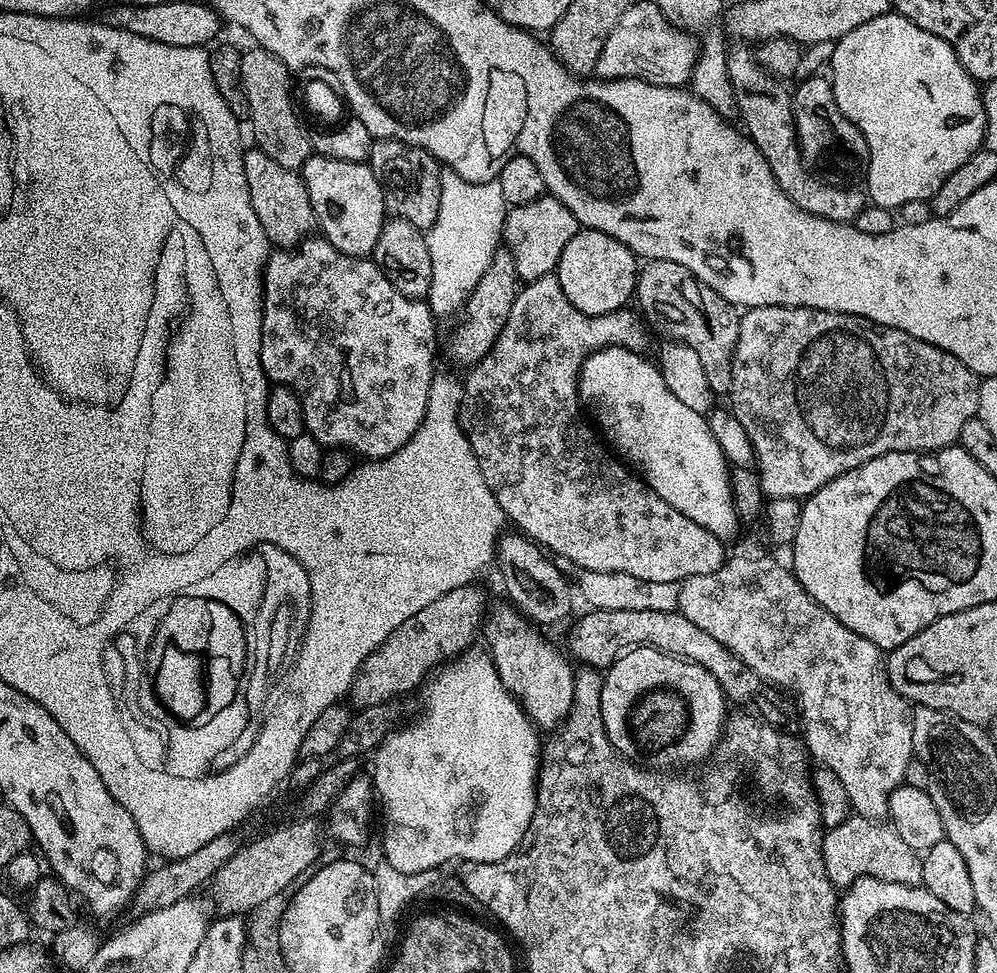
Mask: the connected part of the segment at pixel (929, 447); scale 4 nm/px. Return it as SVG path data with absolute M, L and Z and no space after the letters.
M758 306L747 309L741 315L738 342L732 352L732 390L730 407L742 422L746 434L756 451L755 471L760 478L760 487L765 497L790 498L800 500L813 496L826 482L841 476L843 472L854 470L882 454L891 452L922 452L931 454L942 448L951 448L962 434L962 426L970 422L978 410L981 377L976 376L965 364L958 362L954 354L942 350L938 346L930 346L927 338L920 340L908 330L884 328L880 324L862 316L851 316L830 310L814 310L813 308L791 308L790 306Z

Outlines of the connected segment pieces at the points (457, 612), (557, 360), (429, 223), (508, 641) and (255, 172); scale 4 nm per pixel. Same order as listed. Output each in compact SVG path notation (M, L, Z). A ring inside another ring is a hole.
M471 583L450 590L450 594L442 594L438 602L430 602L426 610L418 610L418 614L402 622L386 642L364 659L350 689L350 700L356 703L357 709L386 704L395 701L395 696L404 696L417 689L433 669L459 656L471 645L468 643L478 636L485 615L484 592L476 587Z
M555 274L527 281L517 291L514 306L510 306L510 318L506 318L506 326L502 326L502 334L498 334L494 346L490 346L486 358L471 365L469 372L472 373L469 374L468 380L466 376L463 381L464 397L460 403L460 425L468 439L470 450L474 450L474 458L478 458L478 470L482 470L482 478L486 478L486 486L490 486L492 497L498 502L505 517L511 523L513 520L520 527L517 529L528 539L536 541L540 548L547 550L553 557L570 558L570 562L576 568L630 574L630 578L642 578L642 582L680 584L695 576L717 572L726 559L725 541L710 534L710 530L698 526L698 522L690 522L690 518L686 518L686 514L678 514L678 510L674 510L674 506L670 506L670 502L662 502L662 498L658 498L658 494L654 494L654 490L648 487L639 475L633 474L631 471L628 471L629 473L623 472L619 468L619 466L621 467L619 463L616 463L617 465L604 464L602 457L591 456L588 452L580 452L580 408L582 412L580 371L586 358L603 348L628 348L632 352L640 352L648 344L649 329L641 317L635 311L632 313L630 309L631 307L625 306L610 314L598 314L597 316L582 314L582 310L578 310L572 305L570 298L566 298Z
M376 140L367 163L382 190L384 210L389 217L410 222L427 230L434 226L440 205L440 174L442 165L426 150L397 140Z
M507 607L494 609L492 617L490 612L483 625L482 636L488 639L487 651L496 662L498 678L502 678L506 690L510 690L533 725L540 730L555 730L572 709L576 681L573 665L563 651L560 653L554 645L544 641L540 633L543 631L527 616L516 611L515 607Z
M255 146L245 151L244 169L246 186L250 190L250 206L254 206L254 214L258 214L262 230L266 230L269 245L283 250L295 248L302 241L309 239L317 223L314 206L310 206L310 194L304 185L303 175L299 171L286 170L286 166L278 166L278 162L270 158L270 154Z

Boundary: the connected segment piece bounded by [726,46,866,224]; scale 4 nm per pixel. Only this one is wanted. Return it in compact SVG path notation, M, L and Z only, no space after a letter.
M732 46L736 48L727 49L726 59L728 61L728 77L732 83L732 93L736 99L736 112L740 120L744 123L743 131L748 139L754 142L754 146L758 146L758 150L762 154L762 158L766 158L766 162L770 166L770 170L774 174L774 178L778 182L780 189L795 202L802 210L806 210L810 214L814 214L818 218L826 218L835 224L852 224L858 218L858 214L866 206L866 196L863 191L860 192L856 188L852 188L847 192L844 188L839 188L836 184L823 184L820 180L815 180L808 173L809 165L806 163L806 157L800 150L800 140L796 136L796 123L794 122L794 110L792 109L792 92L784 89L779 79L771 76L760 65L756 58L755 51L748 46Z

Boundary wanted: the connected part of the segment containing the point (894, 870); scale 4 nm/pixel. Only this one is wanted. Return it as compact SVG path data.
M855 814L846 822L827 829L824 837L824 865L837 889L847 890L858 878L869 876L886 882L919 885L923 881L922 856L915 852L887 823Z

